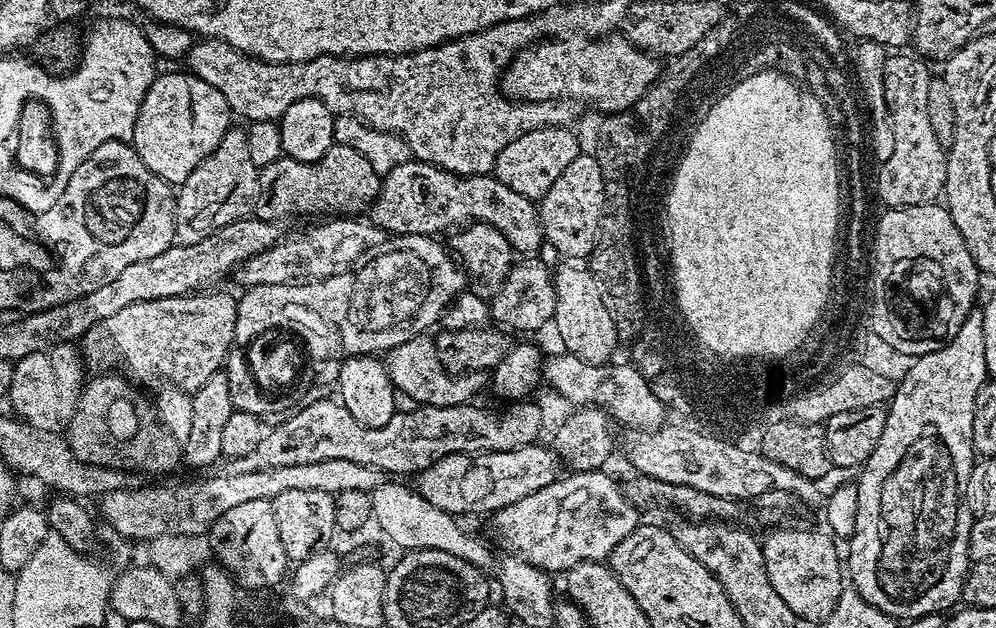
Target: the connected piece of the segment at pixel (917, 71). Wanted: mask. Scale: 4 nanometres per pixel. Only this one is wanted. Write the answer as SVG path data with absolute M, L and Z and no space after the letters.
M904 54L889 55L884 75L888 113L894 126L894 154L890 154L890 158L879 165L880 173L876 176L876 192L880 195L881 205L889 208L939 201L946 182L948 161L945 145L934 138L930 113L926 111L926 98L933 73L928 72L929 65L919 55L900 55Z

